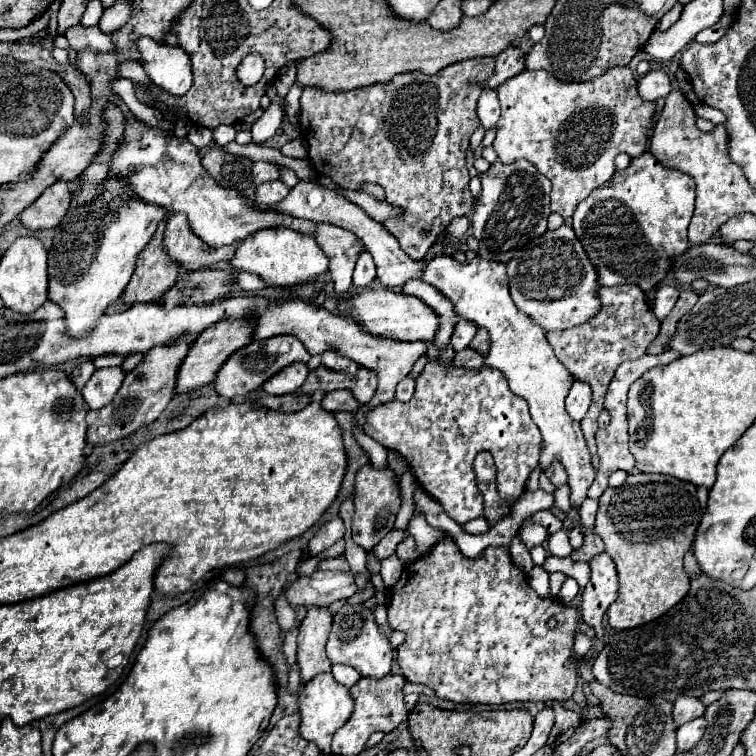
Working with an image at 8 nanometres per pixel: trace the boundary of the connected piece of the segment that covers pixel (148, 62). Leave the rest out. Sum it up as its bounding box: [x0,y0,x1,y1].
[135,36,193,96]

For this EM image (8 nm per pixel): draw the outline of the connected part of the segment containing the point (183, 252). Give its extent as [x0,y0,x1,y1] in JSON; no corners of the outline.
[163,214,235,270]

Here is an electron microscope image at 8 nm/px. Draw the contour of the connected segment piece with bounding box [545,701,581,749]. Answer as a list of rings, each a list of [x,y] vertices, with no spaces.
[[[549,701],[545,707],[553,708],[555,723],[549,735],[547,745],[553,749],[568,740],[575,731],[575,726],[581,724],[581,718],[577,713],[565,709],[560,702]]]

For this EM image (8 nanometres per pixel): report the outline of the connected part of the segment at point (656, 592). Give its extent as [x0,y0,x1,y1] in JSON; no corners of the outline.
[595,474,701,630]

